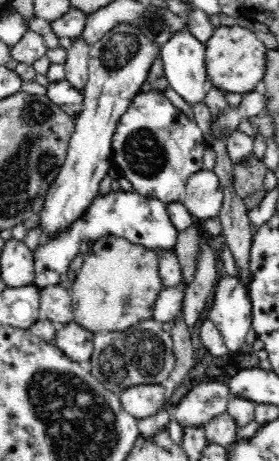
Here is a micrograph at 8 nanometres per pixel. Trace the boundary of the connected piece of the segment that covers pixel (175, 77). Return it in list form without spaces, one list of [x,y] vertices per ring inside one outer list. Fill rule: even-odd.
[[[185,24],[177,32],[170,36],[165,44],[160,45],[160,56],[164,64],[166,79],[169,81],[171,89],[180,95],[190,106],[197,102],[204,102],[207,96],[206,75],[206,46],[205,43],[199,41],[193,36],[189,25]]]

